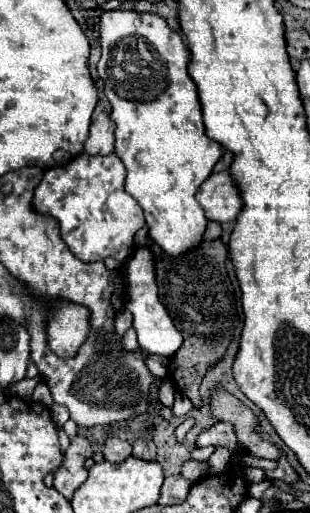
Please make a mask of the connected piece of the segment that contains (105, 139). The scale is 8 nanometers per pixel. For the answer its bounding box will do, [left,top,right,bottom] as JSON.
[84,111,114,155]

